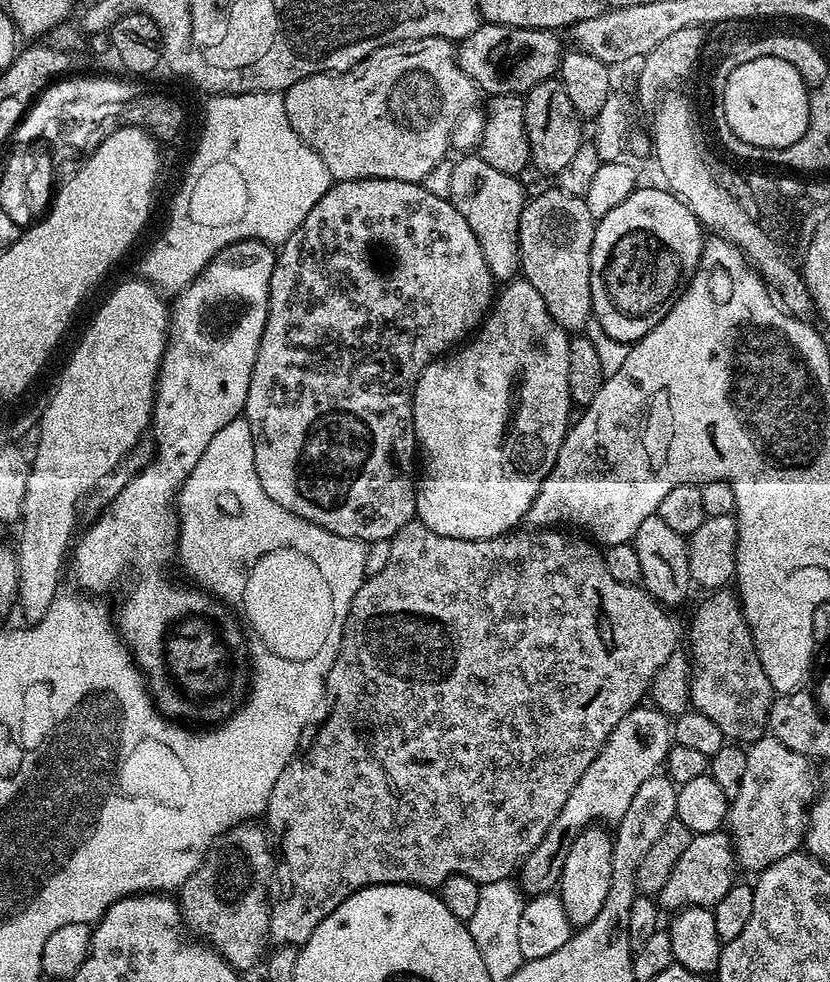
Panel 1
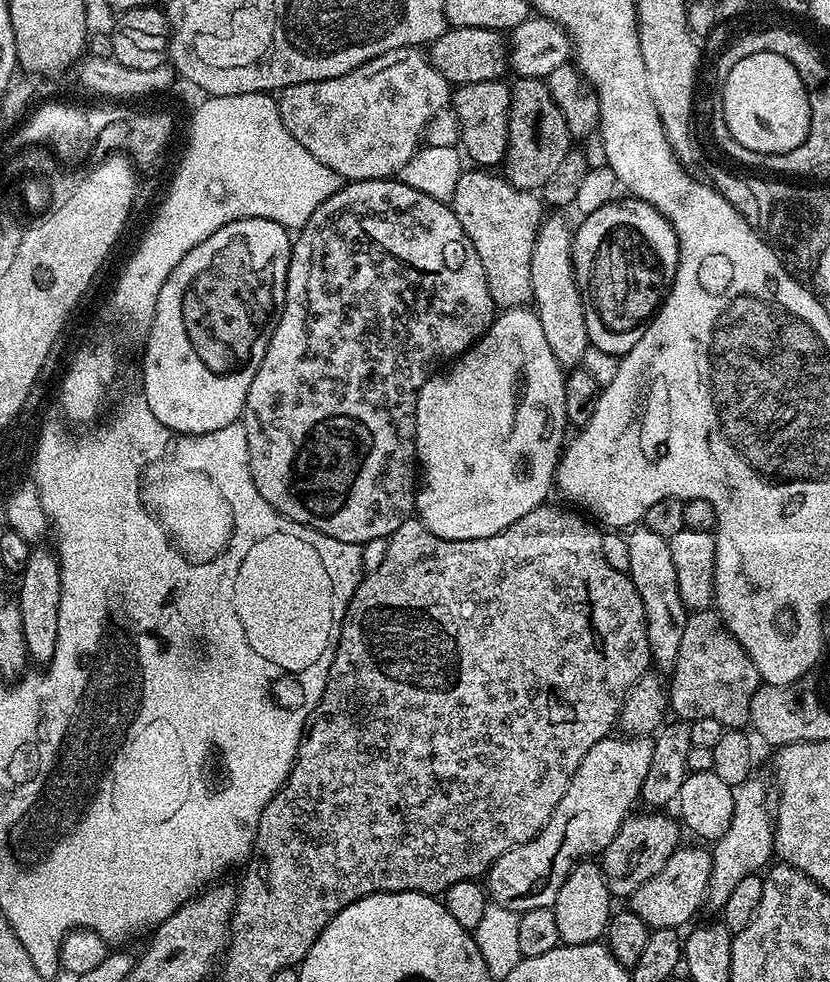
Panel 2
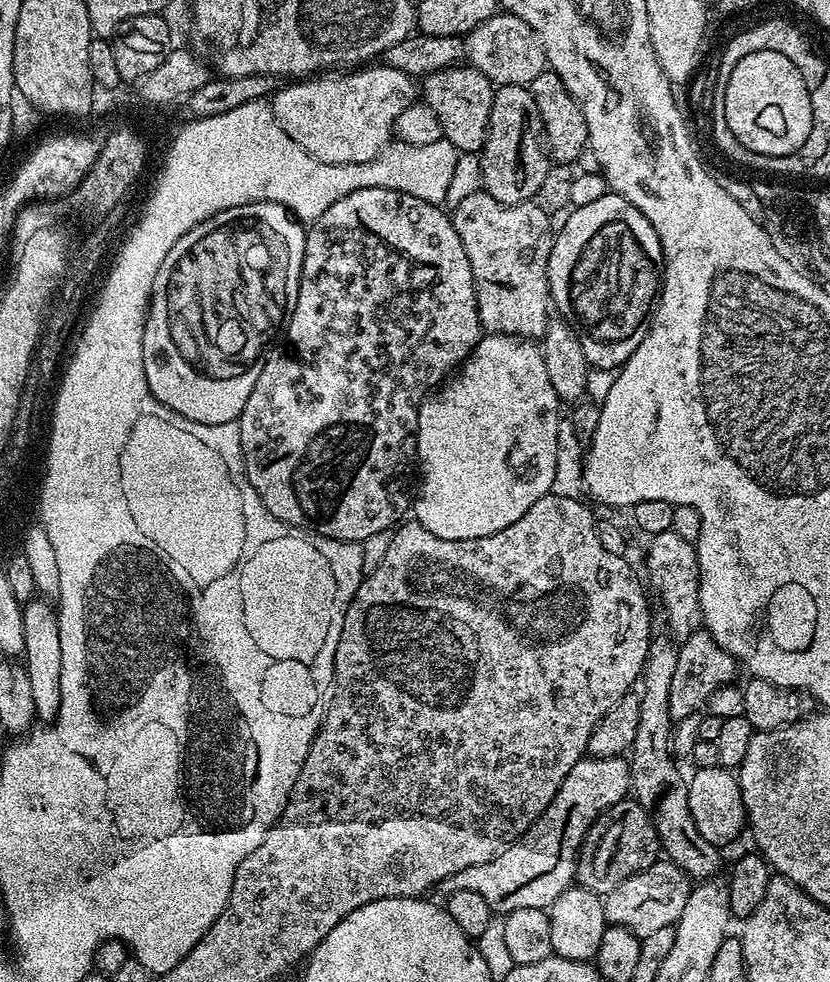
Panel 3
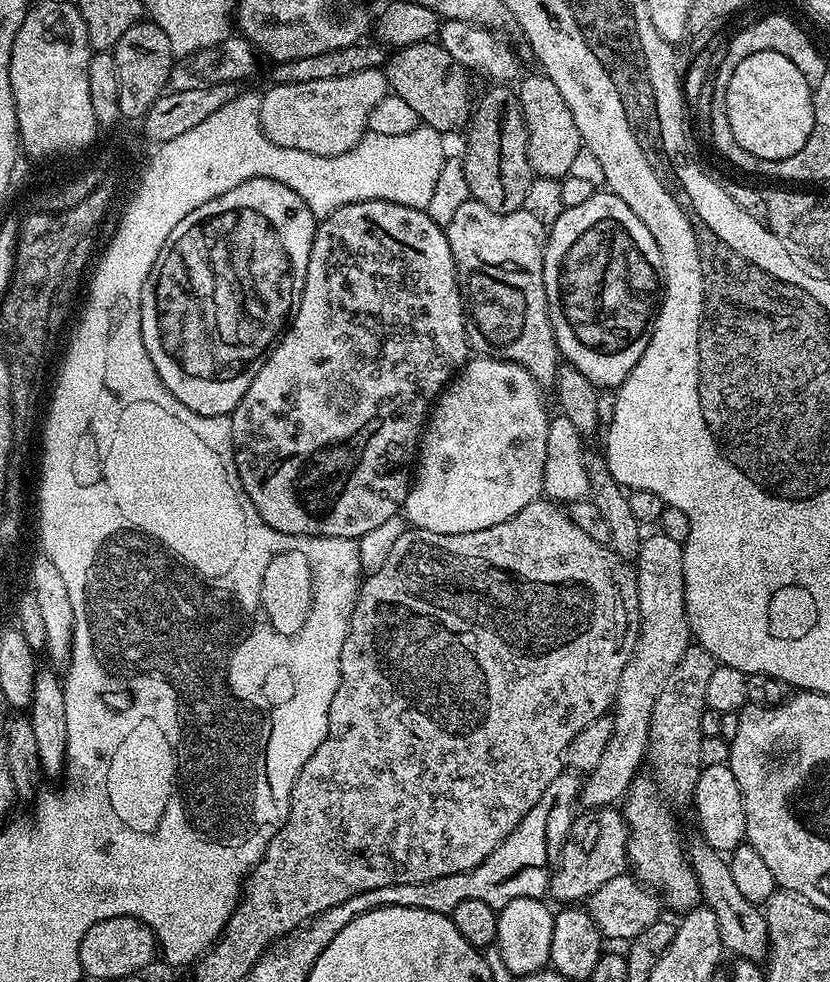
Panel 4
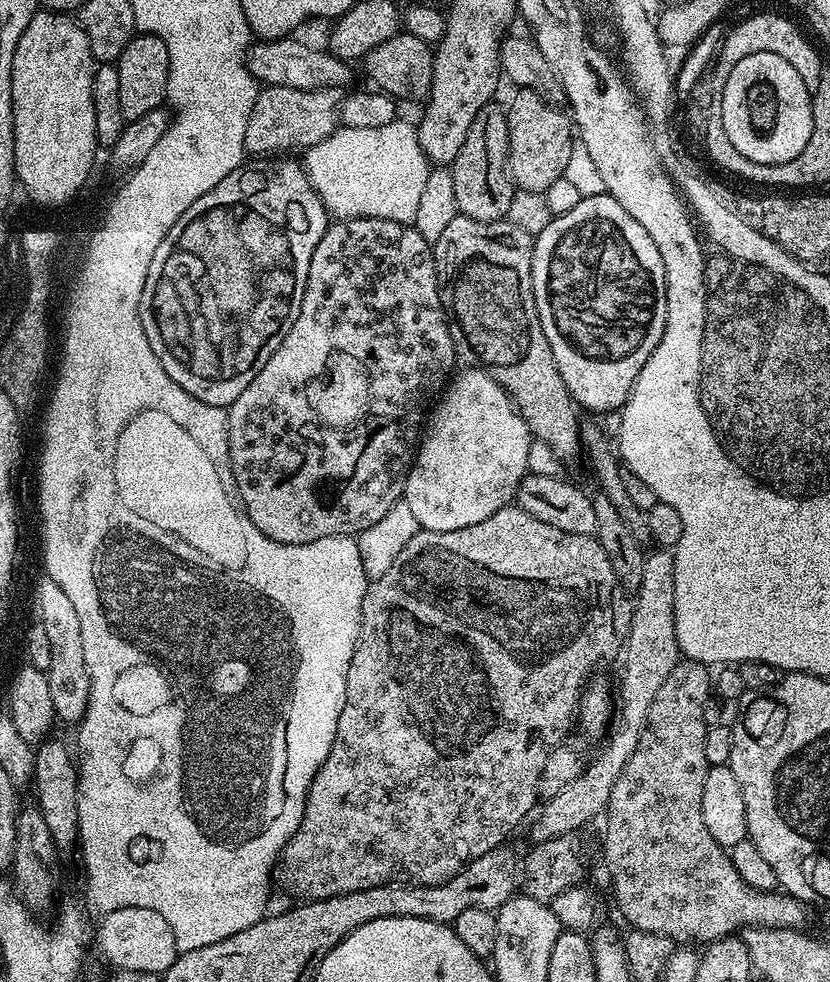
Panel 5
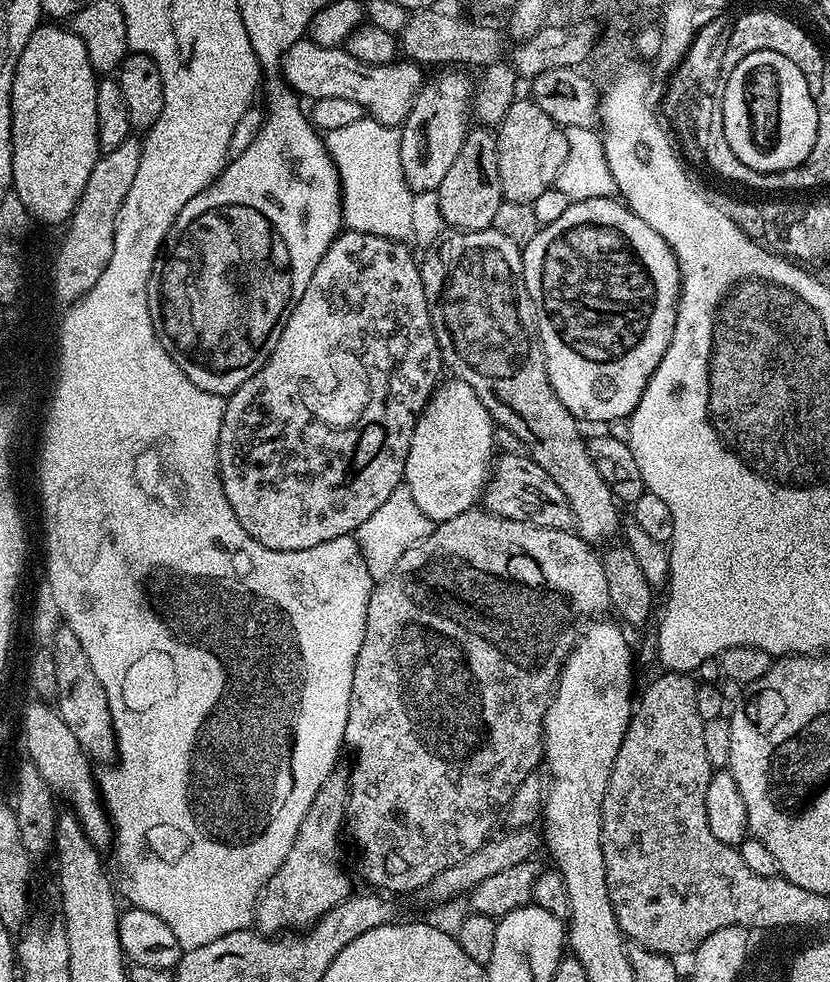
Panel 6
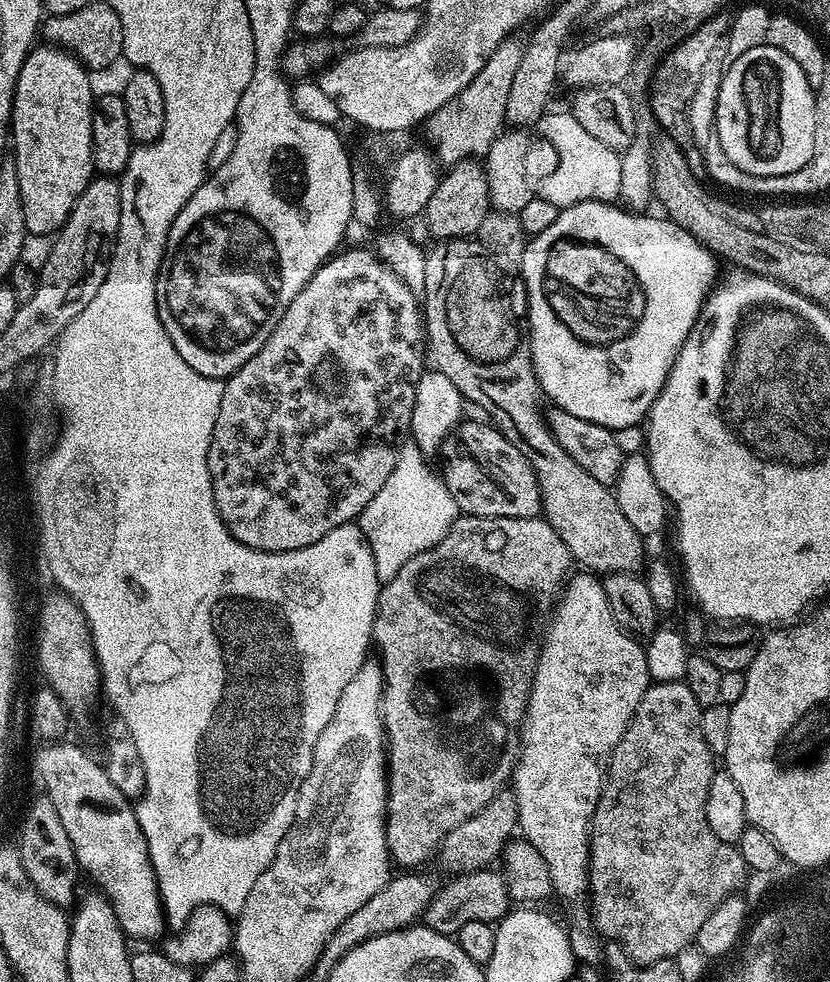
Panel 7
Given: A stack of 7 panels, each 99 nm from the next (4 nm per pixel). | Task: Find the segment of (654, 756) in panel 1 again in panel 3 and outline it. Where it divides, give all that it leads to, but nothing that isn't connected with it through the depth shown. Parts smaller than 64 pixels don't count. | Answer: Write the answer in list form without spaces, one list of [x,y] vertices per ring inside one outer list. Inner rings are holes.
[[[611,756],[610,758],[585,758],[579,760],[566,774],[562,786],[558,786],[558,794],[546,806],[546,810],[530,826],[530,830],[524,833],[519,840],[496,853],[490,862],[482,862],[478,866],[466,866],[466,870],[458,870],[450,878],[446,878],[442,885],[445,893],[457,892],[458,890],[470,890],[478,894],[491,906],[493,913],[507,914],[514,910],[530,910],[531,908],[549,909],[554,901],[563,892],[573,887],[576,875],[576,856],[584,845],[584,839],[588,828],[597,816],[603,814],[607,808],[614,806],[618,801],[629,795],[632,786],[632,769],[627,759]]]

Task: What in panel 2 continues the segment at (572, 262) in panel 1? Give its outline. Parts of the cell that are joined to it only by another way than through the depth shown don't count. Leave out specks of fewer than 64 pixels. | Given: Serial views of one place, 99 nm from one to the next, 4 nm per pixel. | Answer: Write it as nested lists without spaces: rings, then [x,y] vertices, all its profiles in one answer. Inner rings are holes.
[[[548,214],[540,221],[536,241],[532,243],[530,254],[530,282],[532,299],[538,322],[542,322],[542,334],[560,367],[571,370],[581,363],[589,343],[586,334],[584,303],[580,288],[576,285],[576,275],[572,265],[573,225],[568,225],[564,214]]]

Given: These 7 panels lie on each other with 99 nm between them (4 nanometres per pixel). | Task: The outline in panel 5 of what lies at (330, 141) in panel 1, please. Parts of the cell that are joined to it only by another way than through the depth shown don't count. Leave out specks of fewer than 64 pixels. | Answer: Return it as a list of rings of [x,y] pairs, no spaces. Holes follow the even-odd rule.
[[[268,86],[258,94],[246,122],[244,151],[248,154],[280,154],[283,148],[307,150],[332,135],[340,119],[342,96],[337,89],[294,90],[290,86]]]

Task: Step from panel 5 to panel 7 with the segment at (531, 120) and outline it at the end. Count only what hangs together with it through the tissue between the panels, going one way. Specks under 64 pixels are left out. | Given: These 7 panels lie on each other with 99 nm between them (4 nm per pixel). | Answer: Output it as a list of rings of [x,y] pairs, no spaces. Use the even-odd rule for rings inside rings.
[[[504,130],[490,146],[482,163],[488,179],[488,193],[492,199],[492,208],[497,212],[519,214],[522,206],[526,206],[526,202],[530,202],[537,196],[544,180],[550,178],[550,174],[554,174],[558,166],[558,154],[548,140],[531,131]]]

